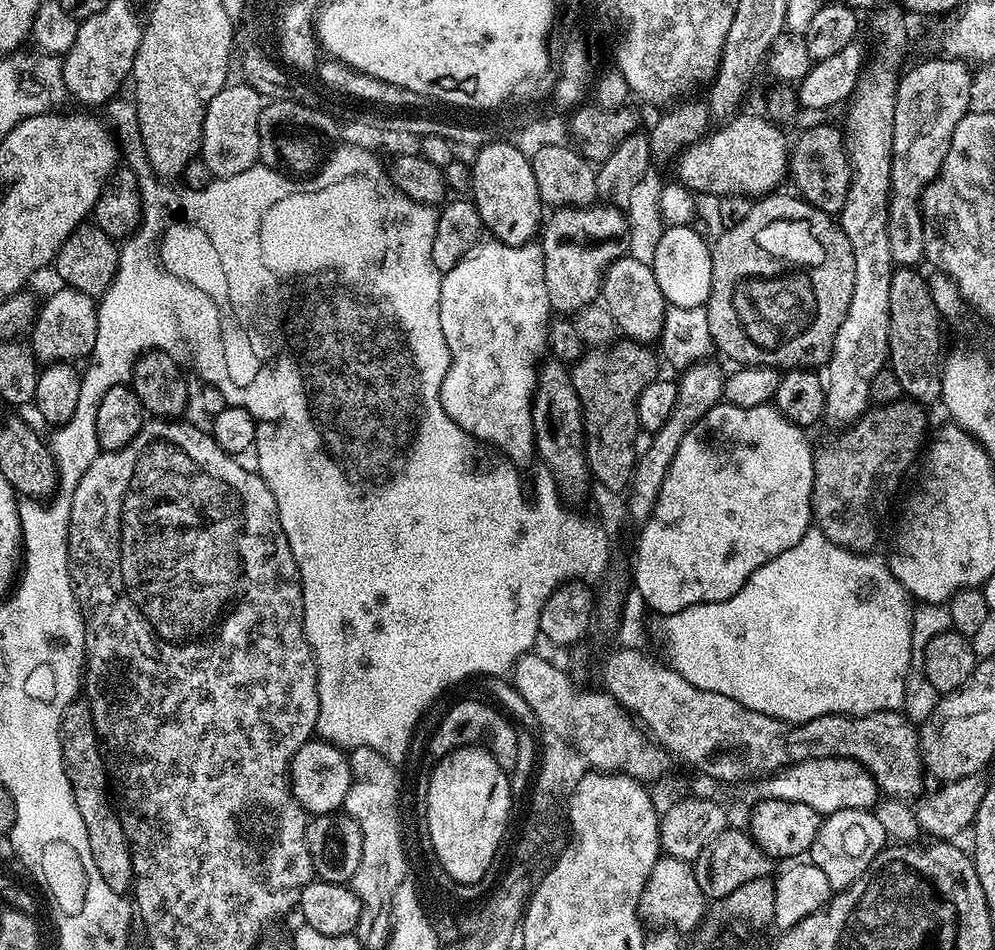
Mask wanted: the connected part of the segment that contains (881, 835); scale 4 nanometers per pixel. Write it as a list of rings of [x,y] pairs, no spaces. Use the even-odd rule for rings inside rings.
[[[847,808],[831,812],[821,821],[819,832],[811,844],[808,860],[825,874],[829,889],[837,892],[849,888],[865,872],[887,842],[888,835],[885,827],[873,811]]]

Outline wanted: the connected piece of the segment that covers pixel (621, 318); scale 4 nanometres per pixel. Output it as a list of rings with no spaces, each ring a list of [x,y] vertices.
[[[625,254],[606,267],[603,272],[600,300],[612,314],[617,329],[627,338],[640,343],[653,343],[660,336],[667,300],[658,289],[651,265]]]

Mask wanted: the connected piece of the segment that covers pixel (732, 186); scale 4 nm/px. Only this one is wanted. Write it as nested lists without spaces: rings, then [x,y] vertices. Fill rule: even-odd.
[[[737,114],[720,128],[689,145],[675,157],[675,179],[693,193],[705,192],[708,196],[723,198],[742,196],[759,198],[777,191],[776,183],[785,179],[788,170],[789,145],[784,145],[784,136],[775,123],[759,116]]]

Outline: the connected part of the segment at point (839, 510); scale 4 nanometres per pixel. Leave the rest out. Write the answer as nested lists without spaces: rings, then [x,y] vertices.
[[[907,398],[869,407],[858,419],[837,431],[840,433],[833,440],[826,441],[821,448],[817,447],[813,451],[812,518],[815,527],[820,529],[827,540],[861,554],[871,553],[875,549],[872,547],[880,536],[880,504],[886,503],[888,496],[895,494],[904,471],[915,460],[917,463],[918,453],[925,443],[924,427],[928,420],[924,417],[924,412],[921,405]]]

